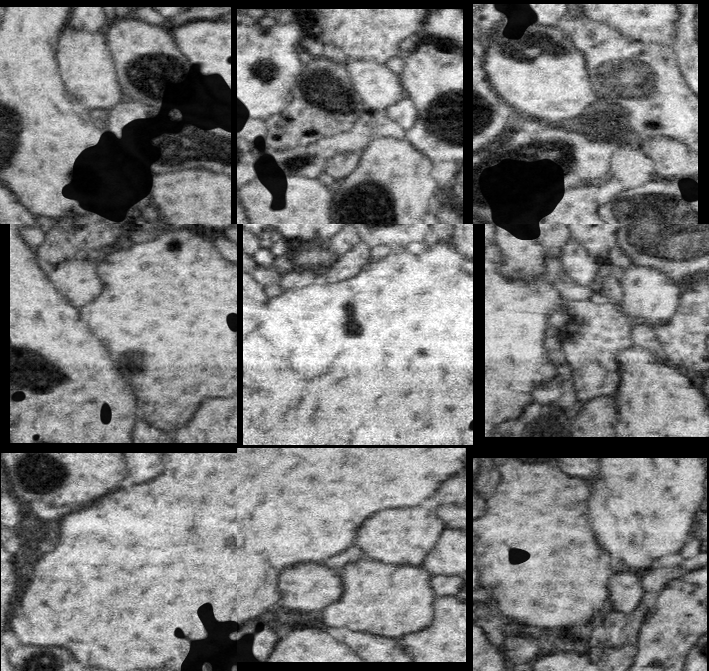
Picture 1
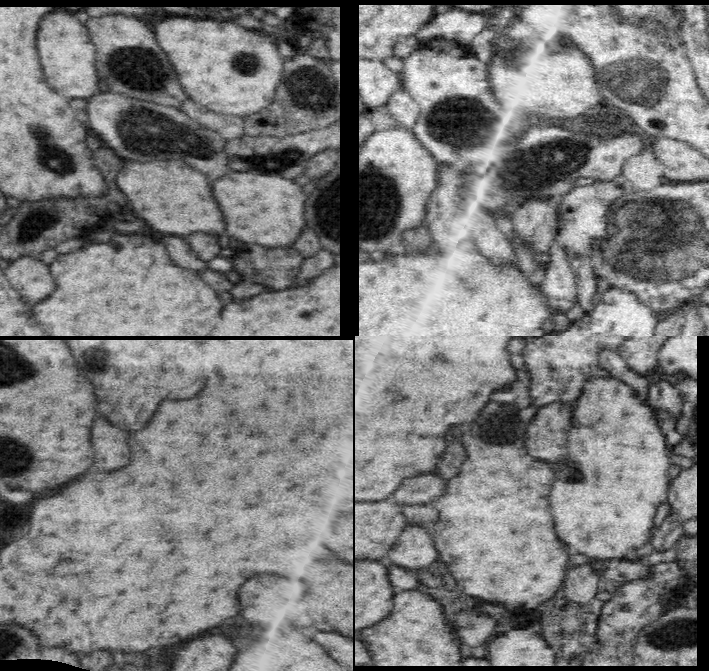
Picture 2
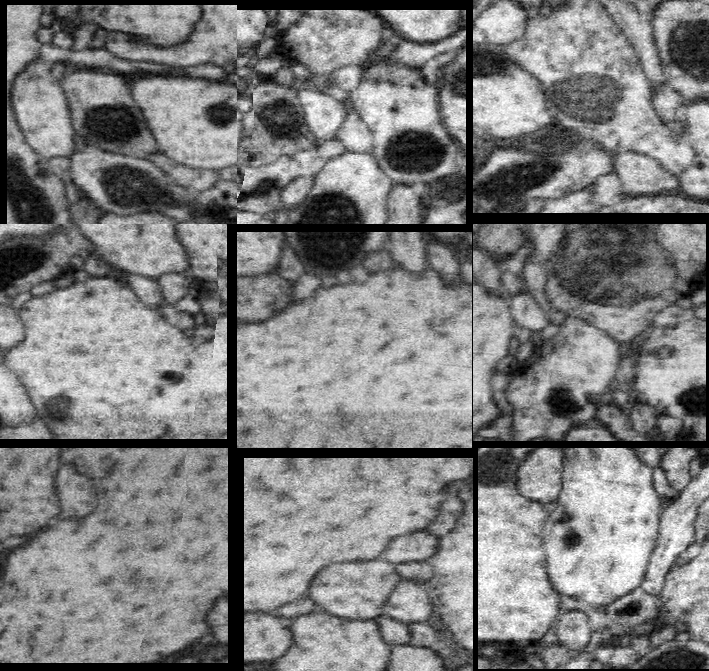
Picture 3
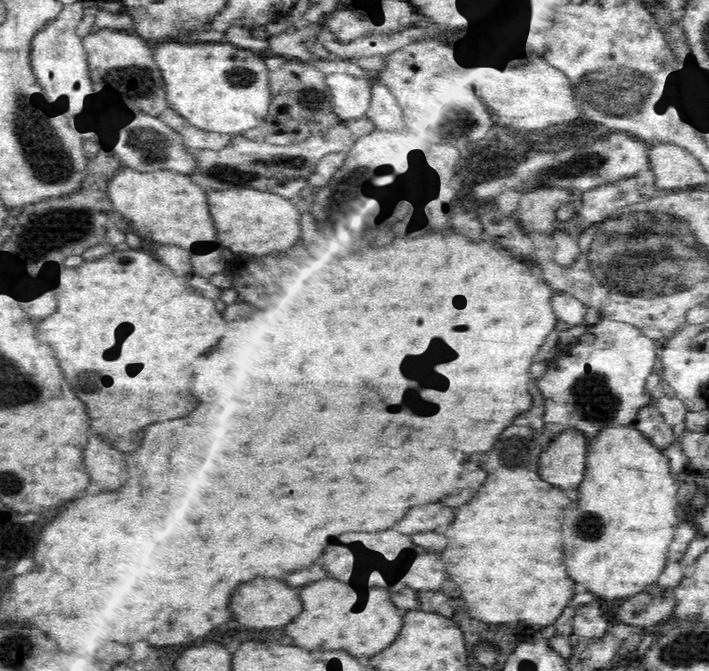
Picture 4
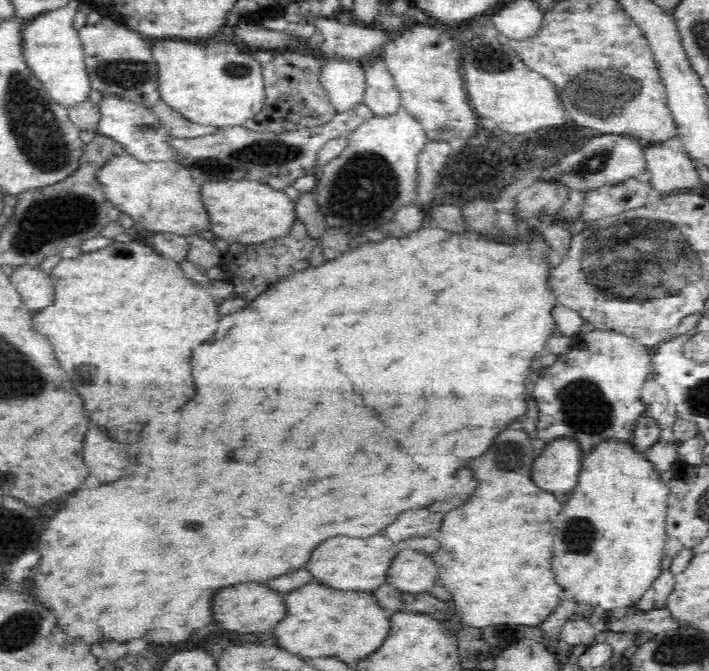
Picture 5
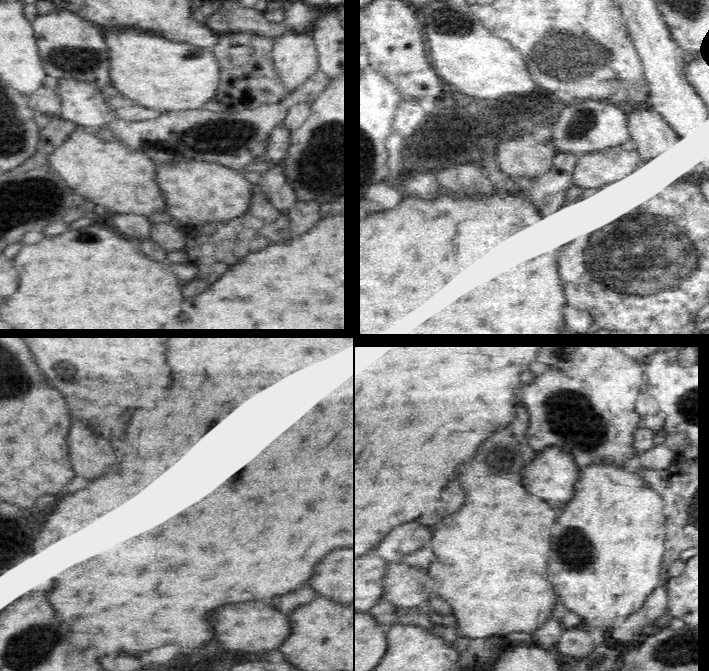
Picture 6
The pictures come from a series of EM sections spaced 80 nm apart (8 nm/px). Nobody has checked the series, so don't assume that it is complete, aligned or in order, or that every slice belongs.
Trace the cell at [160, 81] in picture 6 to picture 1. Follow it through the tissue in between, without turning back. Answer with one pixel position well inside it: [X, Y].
[249, 70]

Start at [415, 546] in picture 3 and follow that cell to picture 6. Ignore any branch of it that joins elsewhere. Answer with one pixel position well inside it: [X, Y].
[402, 540]

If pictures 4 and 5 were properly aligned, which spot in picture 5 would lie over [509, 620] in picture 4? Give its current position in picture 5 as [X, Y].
[505, 626]

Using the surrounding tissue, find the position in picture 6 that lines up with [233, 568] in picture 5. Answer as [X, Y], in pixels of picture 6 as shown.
[247, 590]

